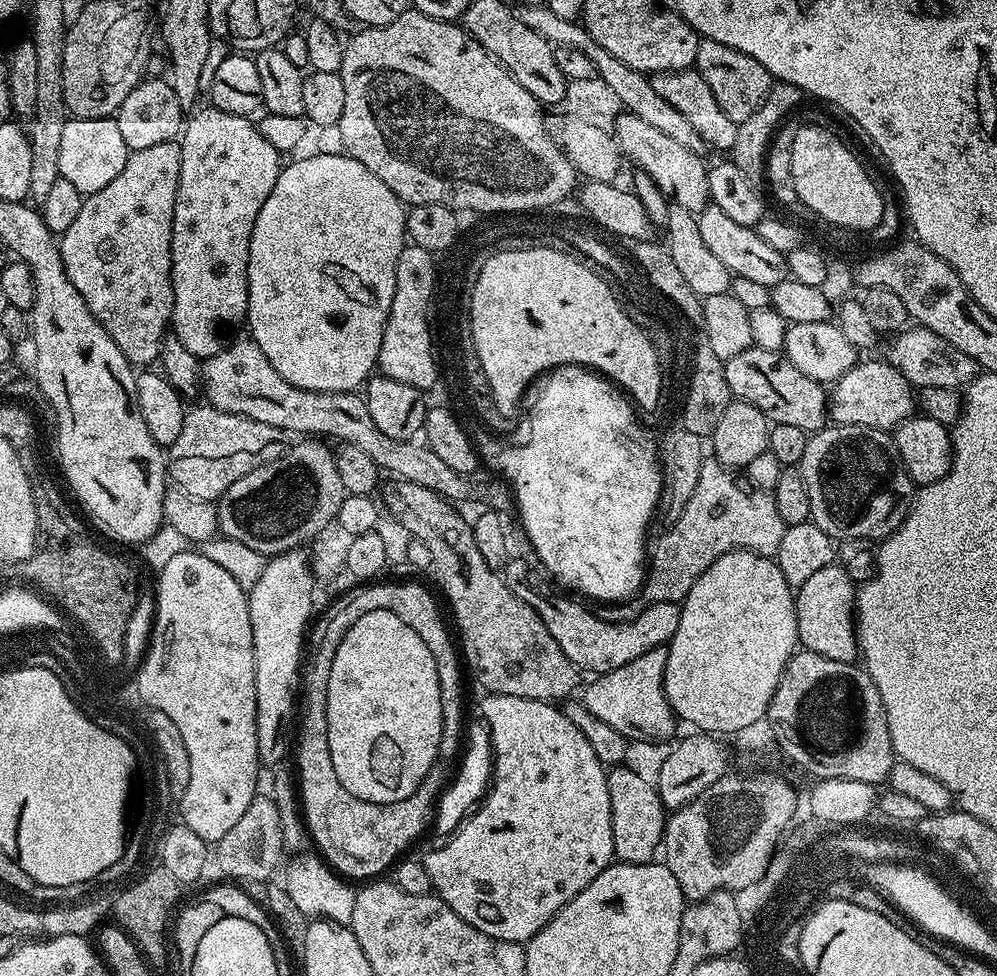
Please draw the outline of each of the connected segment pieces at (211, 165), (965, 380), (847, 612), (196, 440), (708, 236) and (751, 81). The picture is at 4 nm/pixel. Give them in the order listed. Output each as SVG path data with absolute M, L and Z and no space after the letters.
M205 106L201 112L193 111L187 117L182 129L182 139L179 141L182 154L182 170L178 178L178 194L174 202L174 226L172 227L172 289L174 290L174 306L172 307L171 331L186 346L190 354L197 358L214 356L227 347L233 339L232 331L245 323L248 314L248 255L254 222L258 222L258 210L270 198L270 190L274 190L274 182L278 182L282 167L282 153L275 149L260 133L259 127L249 117L238 114L226 114L222 110Z
M910 326L898 332L891 340L893 341L886 353L886 359L914 388L933 386L960 390L971 384L979 375L979 365L968 354L963 353L929 328Z
M836 562L822 566L822 570L817 570L807 582L795 589L798 641L807 651L822 654L822 658L834 658L834 662L857 663L857 591L857 585Z
M211 406L204 408L189 407L184 414L182 430L178 438L167 449L166 456L224 456L236 450L248 450L248 454L264 452L266 446L276 444L278 455L286 451L286 432L282 429L267 425L266 422L254 421L248 417L234 413L226 413Z
M709 203L708 207L702 209L698 213L696 225L698 234L702 234L702 242L706 242L706 246L722 261L722 266L726 266L733 277L750 278L750 282L758 282L758 286L766 286L770 290L788 276L785 253L762 242L755 228L738 226L738 222L732 221L725 212L718 210L718 206Z
M701 39L694 68L702 74L702 78L706 78L706 86L710 86L718 106L722 106L722 114L726 114L726 118L733 120L737 126L750 119L754 110L762 106L774 83L773 76L762 62L754 62L750 54L742 54L742 50L734 50L713 40Z

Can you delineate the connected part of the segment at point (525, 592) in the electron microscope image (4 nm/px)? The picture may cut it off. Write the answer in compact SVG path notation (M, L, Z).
M523 571L516 573L511 584L514 594L518 594L518 598L522 598L522 602L533 608L542 622L546 622L546 630L554 634L554 642L562 646L562 654L566 654L577 669L584 671L585 668L591 674L613 672L626 666L626 662L634 662L634 658L642 658L642 654L650 650L665 647L674 638L674 630L678 630L680 604L658 602L641 607L641 612L633 620L603 620L572 600L555 600L552 596L535 592L525 576Z

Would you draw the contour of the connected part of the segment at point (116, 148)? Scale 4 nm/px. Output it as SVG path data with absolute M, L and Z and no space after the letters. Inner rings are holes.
M106 116L81 120L68 118L62 126L62 146L58 146L58 170L66 182L89 196L122 174L122 166L126 166L129 151L115 119Z

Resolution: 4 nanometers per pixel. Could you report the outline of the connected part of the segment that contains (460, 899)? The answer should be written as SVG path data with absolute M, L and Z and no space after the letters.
M488 694L483 698L485 700L480 704L479 715L491 732L494 753L494 775L491 778L491 785L479 807L443 841L445 844L441 848L432 848L428 853L423 853L422 859L426 866L426 874L430 874L432 892L444 900L446 906L454 910L454 914L470 922L470 926L482 930L482 934L490 934L490 938L527 945L528 941L534 938L534 934L538 934L538 930L542 930L542 926L551 922L554 914L558 914L558 910L566 906L566 902L570 902L582 890L586 890L586 886L590 886L590 882L594 882L594 878L598 878L598 874L602 874L602 870L613 863L614 838L610 818L608 773L598 754L594 754L590 742L582 738L578 726L574 726L574 722L570 722L570 718L566 718L555 703L495 694Z

